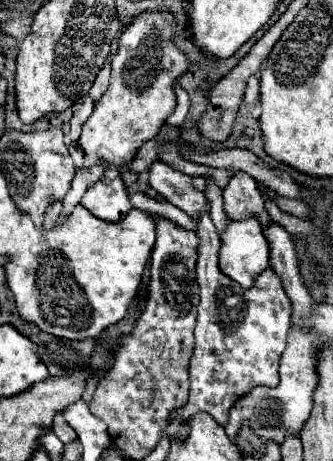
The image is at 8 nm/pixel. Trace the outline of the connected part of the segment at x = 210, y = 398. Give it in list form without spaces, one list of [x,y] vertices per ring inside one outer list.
[[[201,213],[195,223],[197,223],[197,239],[199,239],[197,283],[199,283],[201,293],[199,293],[197,325],[193,331],[195,349],[193,349],[193,357],[189,361],[191,387],[189,387],[189,401],[183,407],[183,413],[169,427],[169,437],[173,437],[173,433],[181,431],[181,417],[191,417],[193,413],[199,413],[199,411],[205,411],[205,413],[217,417],[217,421],[221,421],[221,425],[225,425],[229,421],[231,407],[245,393],[249,393],[251,389],[255,389],[259,385],[275,387],[279,383],[279,361],[287,347],[289,331],[293,327],[293,305],[283,289],[279,275],[273,269],[267,269],[265,273],[261,273],[261,277],[257,277],[257,283],[251,289],[243,289],[241,285],[237,285],[231,277],[221,273],[221,269],[219,269],[217,255],[219,255],[221,239],[217,237],[217,231],[213,229],[213,221],[209,221],[209,213]]]

